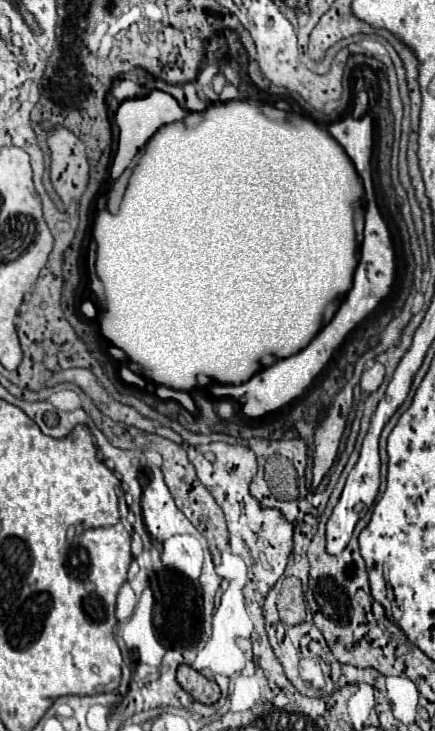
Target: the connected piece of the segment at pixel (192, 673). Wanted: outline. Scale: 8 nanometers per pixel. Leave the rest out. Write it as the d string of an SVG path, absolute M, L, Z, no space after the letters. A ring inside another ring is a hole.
M181 664L177 668L177 682L181 684L181 688L185 692L189 692L195 700L203 702L203 704L213 704L219 700L219 686L215 680L205 678L201 672L197 672L195 668Z

